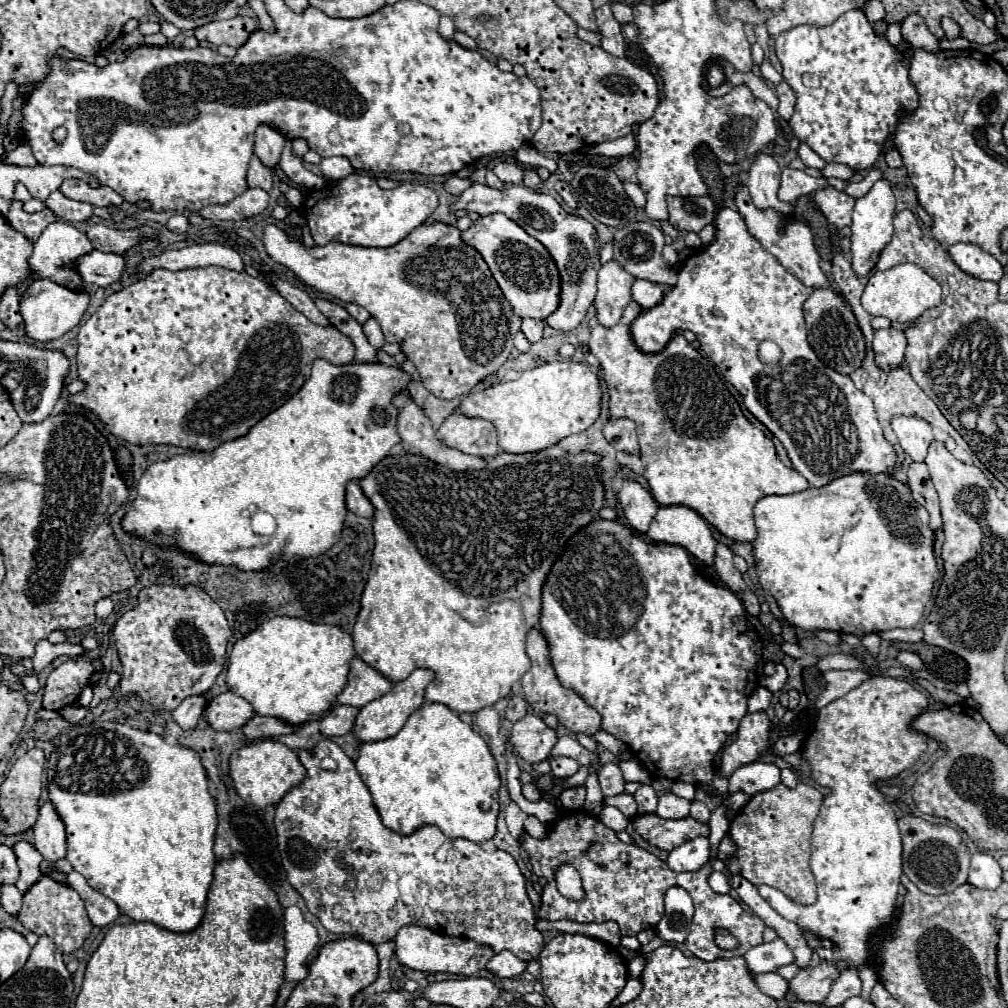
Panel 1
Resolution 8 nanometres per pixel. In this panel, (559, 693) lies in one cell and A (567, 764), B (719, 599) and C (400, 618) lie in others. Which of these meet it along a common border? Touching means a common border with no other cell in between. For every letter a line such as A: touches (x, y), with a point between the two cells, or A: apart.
A: apart
B: touches (561, 683)
C: touches (526, 654)

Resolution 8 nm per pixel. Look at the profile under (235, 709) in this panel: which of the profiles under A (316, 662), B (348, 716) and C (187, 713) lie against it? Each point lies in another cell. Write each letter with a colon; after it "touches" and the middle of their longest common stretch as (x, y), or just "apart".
A: touches (244, 699)
B: apart
C: touches (206, 705)

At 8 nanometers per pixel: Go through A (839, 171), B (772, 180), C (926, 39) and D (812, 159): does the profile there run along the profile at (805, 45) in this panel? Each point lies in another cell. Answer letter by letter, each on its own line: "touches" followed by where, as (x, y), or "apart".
A: touches (843, 163)
B: apart
C: touches (908, 42)
D: touches (814, 151)

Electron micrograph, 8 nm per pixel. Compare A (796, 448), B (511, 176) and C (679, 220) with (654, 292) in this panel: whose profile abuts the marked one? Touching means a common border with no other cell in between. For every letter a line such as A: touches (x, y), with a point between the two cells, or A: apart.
A: touches (655, 304)
B: apart
C: apart

